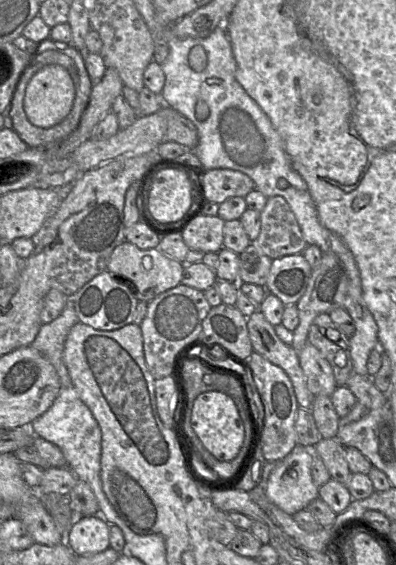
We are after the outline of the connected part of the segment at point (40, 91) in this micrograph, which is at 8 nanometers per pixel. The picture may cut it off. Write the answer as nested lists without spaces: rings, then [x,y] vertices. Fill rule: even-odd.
[[[47,65],[28,83],[24,111],[34,126],[50,128],[69,114],[74,99],[75,85],[69,72],[60,65]]]

